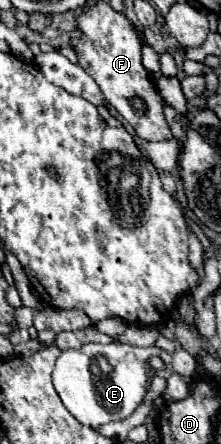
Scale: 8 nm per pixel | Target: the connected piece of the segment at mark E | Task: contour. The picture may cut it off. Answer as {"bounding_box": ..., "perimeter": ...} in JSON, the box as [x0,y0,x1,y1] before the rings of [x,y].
{"bounding_box":[54,344,150,428],"perimeter":[[[84,344],[82,348],[64,350],[54,366],[54,388],[68,412],[84,426],[98,428],[112,420],[130,416],[146,396],[146,362],[150,348],[112,344]]]}

